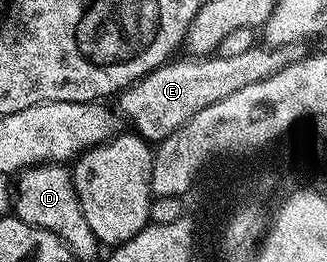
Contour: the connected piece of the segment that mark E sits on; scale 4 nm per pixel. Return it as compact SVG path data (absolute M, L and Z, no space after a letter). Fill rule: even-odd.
M290 43L280 47L256 45L245 49L245 53L237 57L221 57L218 53L210 57L186 57L168 61L157 69L153 69L142 79L119 92L118 114L132 123L134 130L152 145L158 145L171 136L189 117L201 113L209 105L217 105L229 93L237 93L237 89L245 89L245 85L253 85L253 81L263 81L273 73L285 69L291 63L304 58L303 43Z

